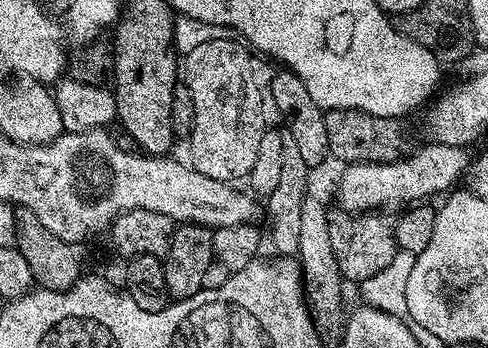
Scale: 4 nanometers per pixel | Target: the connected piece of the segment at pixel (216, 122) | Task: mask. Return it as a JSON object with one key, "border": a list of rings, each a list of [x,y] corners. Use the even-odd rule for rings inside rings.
{"border":[[[208,36],[201,43],[197,43],[197,47],[190,49],[181,61],[182,80],[187,82],[189,91],[193,95],[193,131],[189,138],[189,144],[191,144],[189,164],[192,169],[197,170],[201,175],[209,175],[209,179],[217,179],[228,183],[239,183],[242,177],[244,180],[253,171],[253,162],[257,160],[257,151],[261,148],[261,135],[265,132],[265,124],[263,125],[263,97],[265,101],[265,93],[264,90],[263,93],[259,90],[259,81],[255,78],[255,65],[251,62],[253,53],[246,44],[240,43],[238,40],[235,41],[230,41],[227,37]]]}

